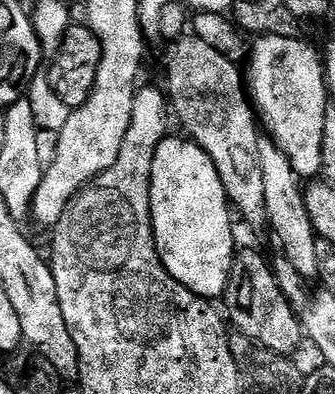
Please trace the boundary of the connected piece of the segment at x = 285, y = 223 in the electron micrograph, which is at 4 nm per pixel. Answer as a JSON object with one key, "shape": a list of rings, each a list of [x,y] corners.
{"shape":[[[261,138],[258,145],[258,157],[262,161],[262,185],[266,192],[266,211],[268,213],[267,226],[272,227],[276,239],[280,242],[283,258],[294,265],[296,272],[305,281],[315,280],[318,276],[318,251],[316,249],[316,230],[310,225],[310,213],[304,200],[305,188],[302,186],[301,176],[296,174],[294,165],[278,149],[278,145],[271,139]]]}

